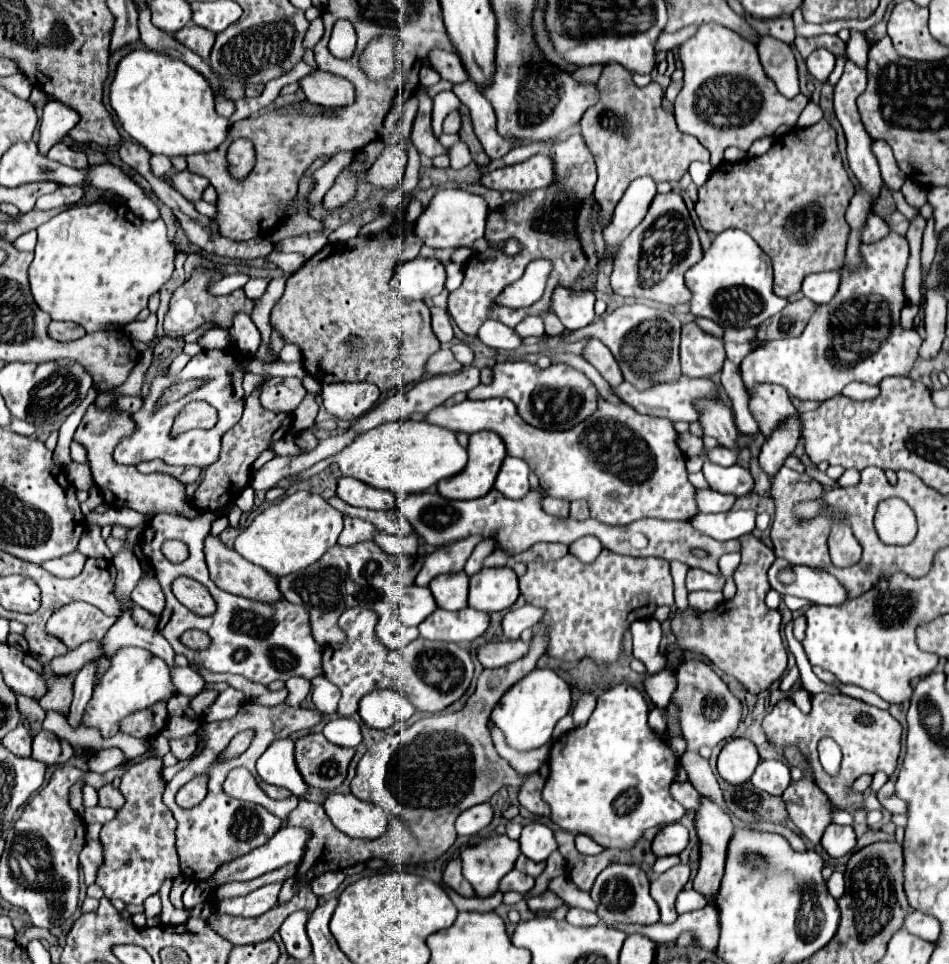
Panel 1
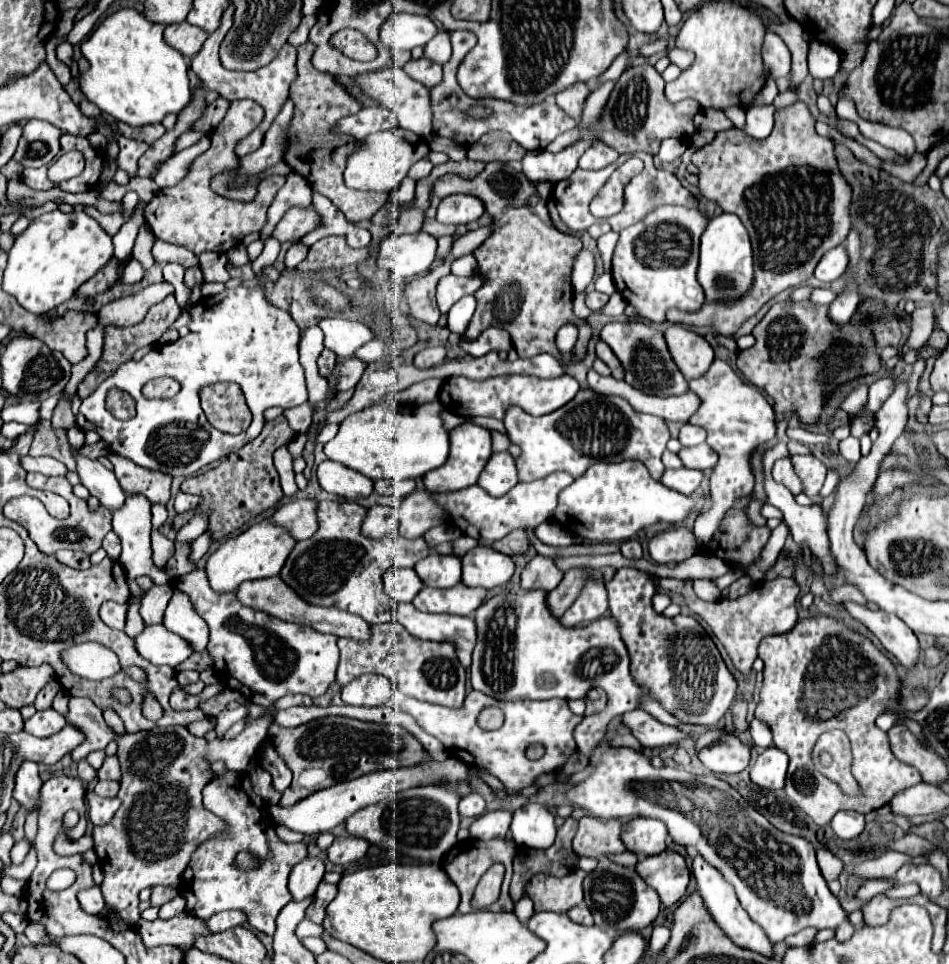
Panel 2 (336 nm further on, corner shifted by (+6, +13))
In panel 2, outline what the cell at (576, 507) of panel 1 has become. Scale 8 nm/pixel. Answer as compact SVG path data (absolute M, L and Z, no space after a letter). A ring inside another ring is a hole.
M626 461L598 463L588 467L582 477L574 479L574 483L560 493L552 519L582 539L620 543L622 539L630 539L636 531L656 523L680 525L692 511L692 497L686 497L674 489L668 489L660 481L654 481L642 463Z

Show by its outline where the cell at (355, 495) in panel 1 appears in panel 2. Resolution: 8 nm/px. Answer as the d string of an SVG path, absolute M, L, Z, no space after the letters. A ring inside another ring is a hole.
M324 461L318 465L318 483L324 491L340 495L348 501L360 499L360 497L368 497L374 491L374 481L368 479L362 473L350 471L348 467L334 463L334 461Z

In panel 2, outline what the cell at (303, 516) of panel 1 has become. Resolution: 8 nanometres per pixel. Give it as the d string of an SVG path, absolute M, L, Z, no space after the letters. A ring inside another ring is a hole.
M270 519L254 523L248 531L232 537L232 539L226 539L208 557L208 563L206 563L208 581L210 581L212 589L218 593L234 593L242 581L274 577L284 567L294 545L296 545L296 539L286 531L286 527L280 527L280 525L272 523Z

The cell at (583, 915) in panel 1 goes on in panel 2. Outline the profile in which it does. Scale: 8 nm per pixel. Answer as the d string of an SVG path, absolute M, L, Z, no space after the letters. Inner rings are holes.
M584 903L572 907L572 909L568 911L568 917L570 917L574 923L580 923L580 925L592 925L592 913L590 913L590 909L588 909Z

